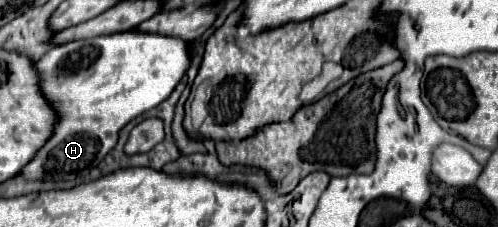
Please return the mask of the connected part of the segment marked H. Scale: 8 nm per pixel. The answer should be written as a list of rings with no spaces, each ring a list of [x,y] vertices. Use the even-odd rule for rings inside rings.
[[[119,32],[109,36],[95,36],[87,40],[69,42],[63,46],[55,46],[43,56],[37,64],[37,76],[39,76],[39,88],[43,96],[51,102],[55,108],[57,122],[53,126],[51,138],[39,148],[39,154],[31,158],[29,164],[23,166],[19,172],[21,176],[27,176],[27,180],[41,180],[41,182],[63,182],[57,190],[69,190],[73,186],[79,186],[83,182],[77,182],[79,178],[85,178],[91,168],[97,168],[99,162],[115,148],[119,140],[119,130],[137,118],[139,114],[155,108],[163,100],[169,98],[173,88],[179,84],[183,74],[189,66],[189,50],[187,42],[179,38],[169,38],[161,34],[141,34],[141,32]]]

